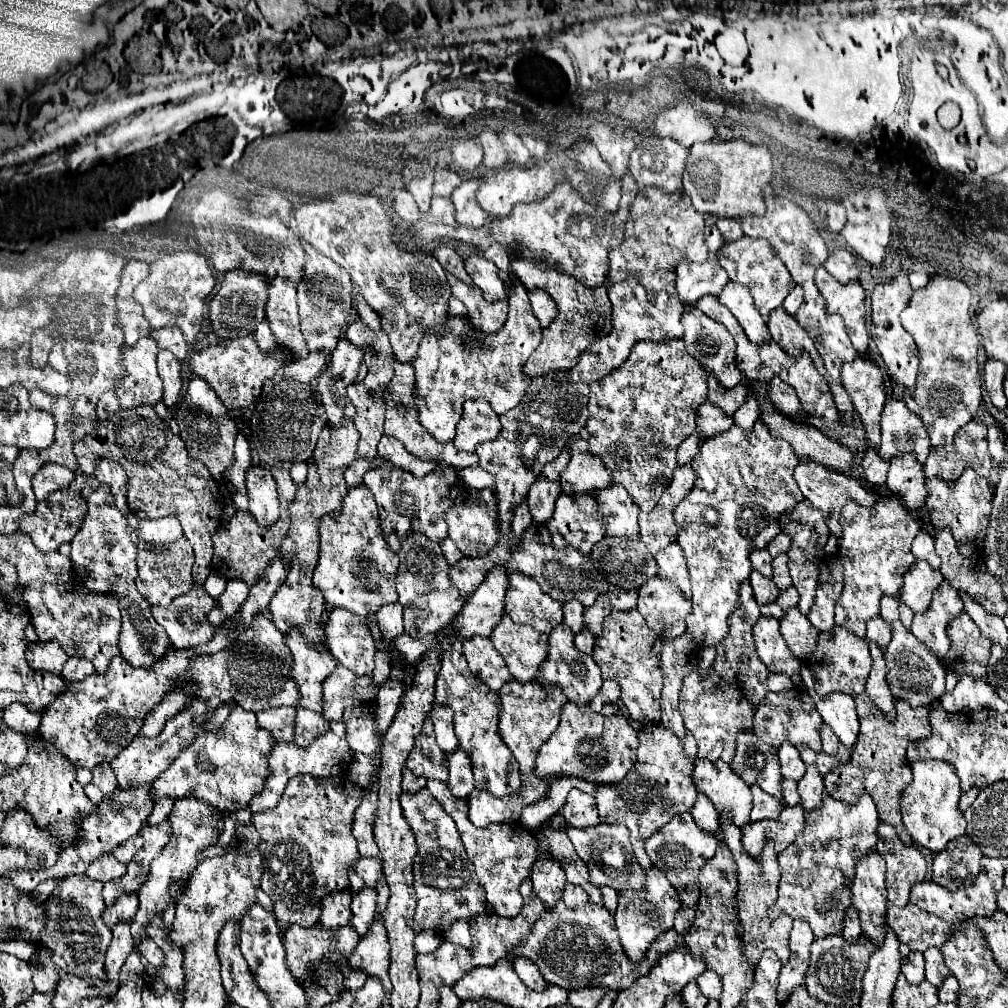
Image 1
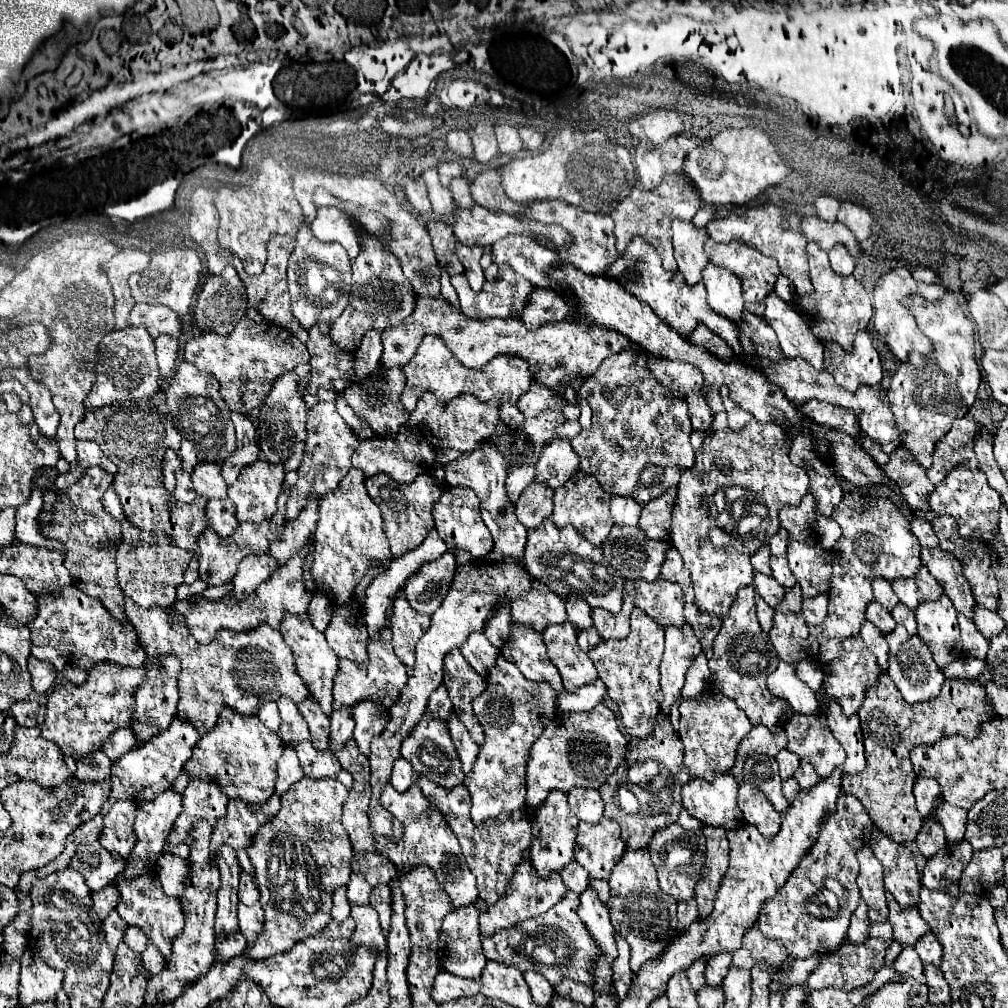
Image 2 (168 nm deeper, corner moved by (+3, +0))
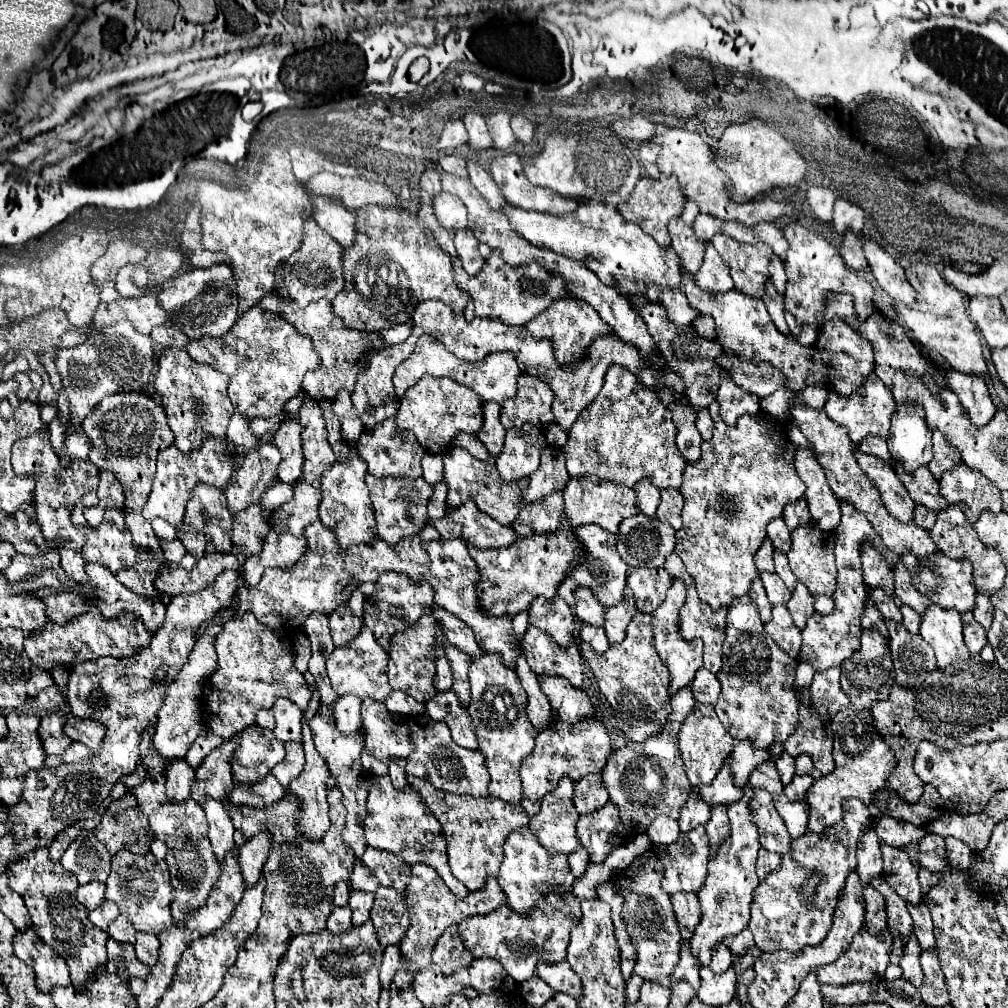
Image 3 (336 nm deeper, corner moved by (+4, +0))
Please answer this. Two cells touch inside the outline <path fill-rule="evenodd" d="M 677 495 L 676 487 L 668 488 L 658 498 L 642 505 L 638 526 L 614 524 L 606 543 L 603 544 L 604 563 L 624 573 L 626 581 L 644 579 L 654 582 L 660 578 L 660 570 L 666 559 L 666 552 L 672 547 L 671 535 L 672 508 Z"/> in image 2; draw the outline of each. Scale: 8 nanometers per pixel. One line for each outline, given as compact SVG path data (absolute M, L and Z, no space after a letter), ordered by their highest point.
M676 487L668 488L658 498L642 505L638 527L651 539L670 539L672 508L677 495Z
M614 524L606 543L603 544L604 563L624 573L626 581L644 579L654 582L660 578L660 570L666 559L666 552L672 547L668 539L651 539L638 526L620 526Z

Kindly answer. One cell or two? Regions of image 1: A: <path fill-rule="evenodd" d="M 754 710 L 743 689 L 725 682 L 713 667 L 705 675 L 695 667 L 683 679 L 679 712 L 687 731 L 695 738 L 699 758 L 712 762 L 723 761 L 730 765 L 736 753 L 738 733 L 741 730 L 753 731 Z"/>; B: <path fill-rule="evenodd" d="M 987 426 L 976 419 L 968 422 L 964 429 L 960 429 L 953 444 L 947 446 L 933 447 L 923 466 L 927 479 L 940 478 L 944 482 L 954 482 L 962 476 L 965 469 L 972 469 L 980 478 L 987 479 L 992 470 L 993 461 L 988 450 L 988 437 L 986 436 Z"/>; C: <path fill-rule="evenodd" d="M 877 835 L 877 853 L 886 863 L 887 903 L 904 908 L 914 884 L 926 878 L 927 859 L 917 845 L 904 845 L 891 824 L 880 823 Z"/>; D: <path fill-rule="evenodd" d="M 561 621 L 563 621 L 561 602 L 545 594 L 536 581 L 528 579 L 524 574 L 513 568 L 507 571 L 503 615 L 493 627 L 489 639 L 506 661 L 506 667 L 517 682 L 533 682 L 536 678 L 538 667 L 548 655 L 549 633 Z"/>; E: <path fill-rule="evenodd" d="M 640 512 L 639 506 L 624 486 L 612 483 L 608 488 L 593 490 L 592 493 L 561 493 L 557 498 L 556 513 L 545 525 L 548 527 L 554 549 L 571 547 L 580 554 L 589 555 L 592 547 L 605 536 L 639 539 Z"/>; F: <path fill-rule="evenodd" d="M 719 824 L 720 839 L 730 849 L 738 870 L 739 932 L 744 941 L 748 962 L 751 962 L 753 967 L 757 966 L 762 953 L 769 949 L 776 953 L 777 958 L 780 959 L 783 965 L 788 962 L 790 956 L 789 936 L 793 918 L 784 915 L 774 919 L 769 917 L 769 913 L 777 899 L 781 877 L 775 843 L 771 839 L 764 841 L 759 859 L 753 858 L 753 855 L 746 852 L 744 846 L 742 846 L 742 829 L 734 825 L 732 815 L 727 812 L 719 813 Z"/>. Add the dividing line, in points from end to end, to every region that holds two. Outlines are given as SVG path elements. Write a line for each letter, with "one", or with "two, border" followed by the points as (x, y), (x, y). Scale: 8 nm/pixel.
A: one
B: one
C: one
D: two, border (503, 613), (515, 623), (528, 624), (548, 634)
E: two, border (591, 493), (595, 500), (596, 511), (604, 520), (605, 535)
F: one

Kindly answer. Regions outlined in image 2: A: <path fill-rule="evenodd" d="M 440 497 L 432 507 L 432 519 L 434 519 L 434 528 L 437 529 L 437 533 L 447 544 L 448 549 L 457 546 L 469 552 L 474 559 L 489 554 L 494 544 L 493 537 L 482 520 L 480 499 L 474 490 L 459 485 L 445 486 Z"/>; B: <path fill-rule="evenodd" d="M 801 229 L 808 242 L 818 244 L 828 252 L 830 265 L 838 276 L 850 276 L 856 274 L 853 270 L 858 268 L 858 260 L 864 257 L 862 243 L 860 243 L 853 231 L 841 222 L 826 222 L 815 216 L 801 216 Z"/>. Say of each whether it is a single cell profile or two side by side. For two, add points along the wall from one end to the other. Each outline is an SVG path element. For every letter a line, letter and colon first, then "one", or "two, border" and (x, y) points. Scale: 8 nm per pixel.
A: one
B: two, border (828, 252), (840, 242), (845, 246), (848, 253), (857, 260)

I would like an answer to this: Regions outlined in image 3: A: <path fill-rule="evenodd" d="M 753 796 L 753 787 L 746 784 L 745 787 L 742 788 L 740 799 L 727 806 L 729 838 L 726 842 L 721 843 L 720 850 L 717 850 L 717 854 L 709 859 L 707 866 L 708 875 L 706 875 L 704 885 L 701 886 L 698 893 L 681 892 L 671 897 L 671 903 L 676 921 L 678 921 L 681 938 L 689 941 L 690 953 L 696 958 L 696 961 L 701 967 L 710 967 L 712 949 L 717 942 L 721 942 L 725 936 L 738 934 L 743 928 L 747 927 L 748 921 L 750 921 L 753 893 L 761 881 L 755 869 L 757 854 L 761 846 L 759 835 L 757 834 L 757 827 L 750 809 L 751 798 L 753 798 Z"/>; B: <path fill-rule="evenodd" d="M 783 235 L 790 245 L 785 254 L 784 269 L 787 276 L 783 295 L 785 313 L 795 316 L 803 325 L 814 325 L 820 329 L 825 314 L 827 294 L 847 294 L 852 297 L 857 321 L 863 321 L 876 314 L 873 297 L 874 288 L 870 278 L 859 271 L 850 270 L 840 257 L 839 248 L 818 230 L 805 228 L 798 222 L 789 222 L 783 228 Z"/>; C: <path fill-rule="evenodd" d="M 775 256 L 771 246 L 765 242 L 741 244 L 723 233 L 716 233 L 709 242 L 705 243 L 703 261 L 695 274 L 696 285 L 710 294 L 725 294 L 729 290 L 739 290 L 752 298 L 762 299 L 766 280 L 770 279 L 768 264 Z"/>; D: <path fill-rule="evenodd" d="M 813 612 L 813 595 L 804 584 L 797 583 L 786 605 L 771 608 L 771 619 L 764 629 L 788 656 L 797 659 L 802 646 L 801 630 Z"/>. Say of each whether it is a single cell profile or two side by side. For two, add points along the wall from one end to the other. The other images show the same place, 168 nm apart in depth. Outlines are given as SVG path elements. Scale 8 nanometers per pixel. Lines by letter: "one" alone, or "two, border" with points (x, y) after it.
A: two, border (697, 893), (700, 917), (689, 941)
B: one
C: two, border (710, 242), (728, 267), (734, 288)
D: two, border (785, 605), (791, 620), (800, 630)

